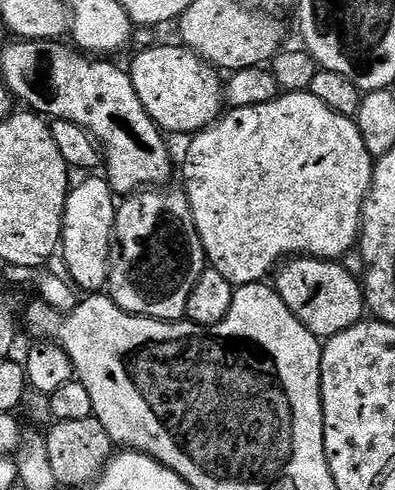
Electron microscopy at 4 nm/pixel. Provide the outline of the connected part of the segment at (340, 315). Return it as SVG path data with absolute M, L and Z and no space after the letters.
M292 257L275 272L277 275L274 286L282 301L286 301L286 309L290 309L290 313L294 313L294 317L298 317L298 321L302 321L302 325L306 325L306 329L310 329L310 333L314 333L321 341L333 339L338 333L361 322L366 315L366 300L361 280L357 276L355 279L342 264L343 262L331 259Z

